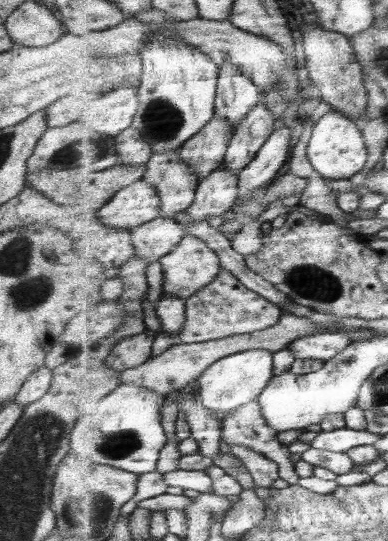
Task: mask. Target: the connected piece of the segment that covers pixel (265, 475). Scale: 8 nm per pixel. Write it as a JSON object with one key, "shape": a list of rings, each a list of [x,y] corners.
{"shape":[[[231,444],[229,449],[231,449],[231,454],[240,459],[253,475],[257,489],[259,487],[271,488],[275,481],[281,479],[281,466],[263,453],[253,451],[244,445]]]}

